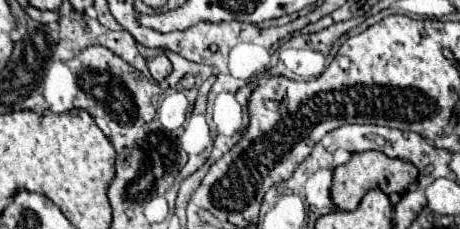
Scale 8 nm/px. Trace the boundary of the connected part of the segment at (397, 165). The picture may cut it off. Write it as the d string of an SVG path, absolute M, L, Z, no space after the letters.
M366 150L366 152L360 152L360 154L352 154L348 164L342 164L334 170L334 180L332 180L330 194L332 194L334 204L340 210L356 210L360 200L364 198L364 194L368 190L380 188L386 194L392 194L392 192L404 194L408 190L408 186L412 182L416 182L416 176L418 176L418 168L412 162L388 158L386 154L376 152L376 150Z

